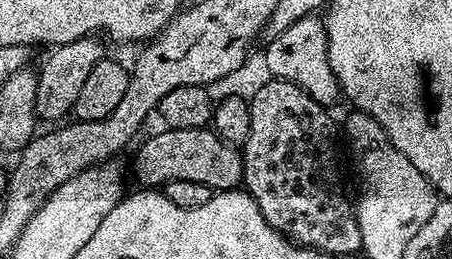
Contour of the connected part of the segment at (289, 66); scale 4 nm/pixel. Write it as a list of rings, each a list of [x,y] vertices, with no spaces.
[[[316,16],[302,18],[268,43],[270,44],[264,48],[264,54],[272,76],[294,83],[325,108],[332,107],[334,100],[339,99],[340,86],[330,68],[328,37],[323,21]]]

